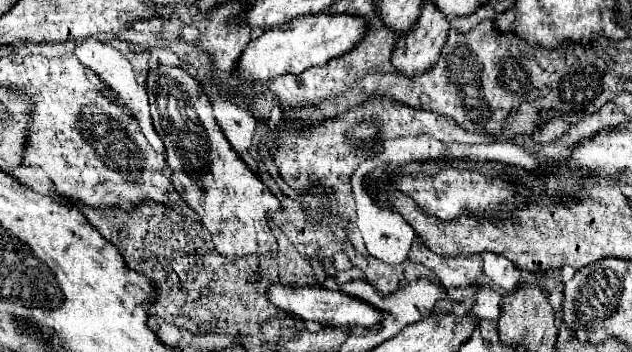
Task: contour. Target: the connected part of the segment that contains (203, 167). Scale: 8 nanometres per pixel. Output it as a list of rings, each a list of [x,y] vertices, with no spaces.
[[[160,64],[148,76],[148,96],[154,128],[166,146],[172,184],[180,198],[200,216],[202,224],[212,234],[214,246],[222,248],[224,256],[230,260],[248,254],[276,254],[278,246],[268,226],[268,218],[270,214],[282,212],[280,200],[232,150],[200,82],[180,66]]]

